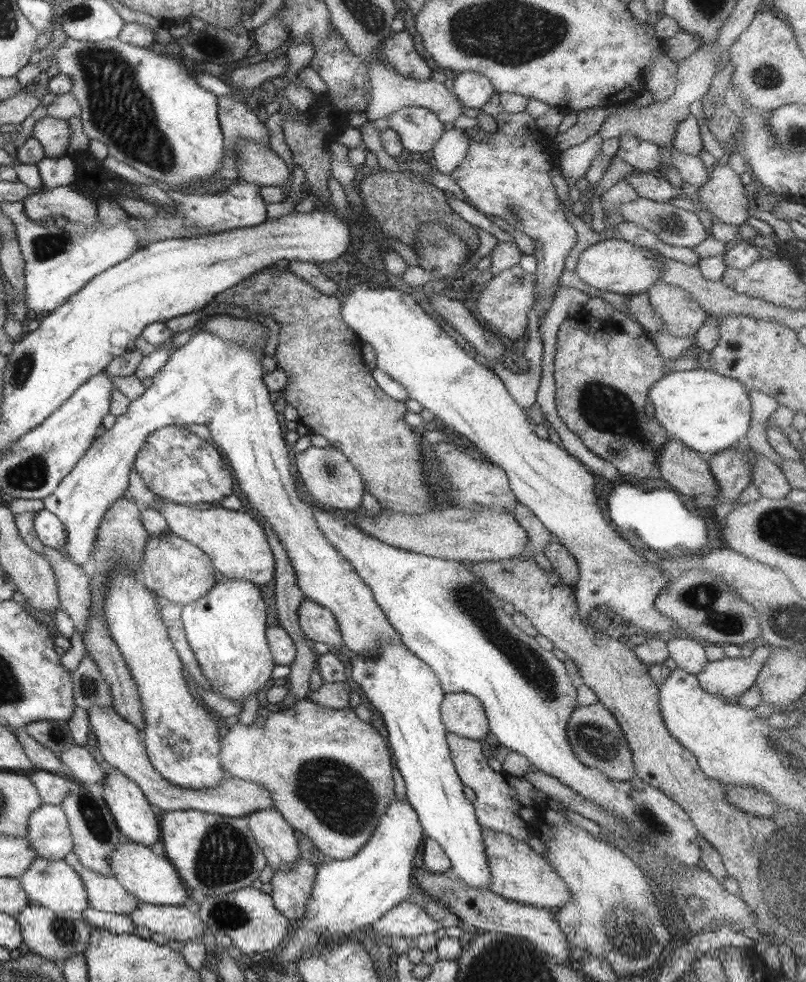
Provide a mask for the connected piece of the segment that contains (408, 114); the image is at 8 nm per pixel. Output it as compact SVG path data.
M406 106L386 116L388 128L394 130L408 152L427 152L440 139L443 124L434 112L417 106Z

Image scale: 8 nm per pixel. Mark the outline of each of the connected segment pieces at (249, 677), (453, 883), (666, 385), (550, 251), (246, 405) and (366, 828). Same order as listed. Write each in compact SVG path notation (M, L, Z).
M218 578L203 598L186 604L180 610L183 632L201 674L215 694L234 703L242 703L248 694L263 688L275 665L266 639L265 604L259 594L259 587L246 580Z
M415 868L411 872L411 880L424 896L439 902L450 913L454 914L463 926L472 929L473 932L496 931L510 936L520 937L529 943L539 946L547 956L553 958L553 962L563 966L571 962L569 955L569 943L567 937L559 931L553 910L533 908L523 904L517 904L496 896L489 889L480 889L465 884L459 877L451 872L430 873L421 868Z
M711 369L668 371L649 387L646 400L654 408L654 420L659 427L695 453L715 454L744 442L750 403L747 390L734 378Z
M497 130L495 133L489 133L487 139L482 139L479 142L472 141L471 144L468 144L467 152L465 153L465 156L463 157L463 160L459 163L459 166L455 170L453 170L450 173L451 178L455 181L455 184L459 186L461 189L461 192L463 192L463 196L465 196L465 200L469 206L473 206L477 211L479 211L484 216L495 216L495 218L499 218L499 220L503 220L503 222L509 224L509 227L525 234L525 236L528 236L533 241L533 252L532 256L534 256L536 260L536 271L533 274L535 276L535 304L538 306L538 317L544 313L544 310L547 310L549 308L551 298L553 298L553 292L557 290L560 286L557 285L557 277L560 275L560 272L563 270L564 263L566 258L568 257L569 251L575 246L577 237L575 230L573 230L573 226L569 224L567 218L565 218L565 214L563 213L563 210L561 209L561 206L559 205L560 201L557 198L557 194L555 193L555 186L551 183L551 179L549 179L549 172L553 170L554 167L554 158L558 154L557 148L552 149L550 152L551 158L547 158L548 152L546 150L550 150L550 145L553 143L553 141L547 140L545 137L541 136L539 132L535 131L527 131L524 135L513 135L508 137L507 135L503 135L501 131Z
M203 329L195 332L182 346L173 348L162 367L152 376L151 384L144 388L143 394L130 401L121 416L117 416L113 426L105 429L99 439L94 439L87 452L57 484L53 493L42 500L43 509L54 514L63 525L64 545L59 552L77 567L82 567L89 559L89 552L94 551L94 540L102 516L115 501L124 497L135 454L145 442L149 432L165 426L204 424L213 444L221 448L225 458L229 459L241 494L247 497L247 503L262 516L262 520L275 533L293 567L296 585L304 598L326 608L334 615L342 645L358 655L374 655L379 641L395 641L403 645L374 601L371 589L355 574L351 564L337 553L337 549L317 528L312 508L302 502L295 492L296 478L293 474L291 448L284 440L283 426L277 422L277 414L269 398L270 392L262 381L264 370L258 363L258 358L263 355L262 349L263 347L258 346L247 350Z
M307 698L302 699L295 702L291 708L283 709L276 713L267 713L265 721L260 728L255 723L249 725L249 727L238 722L231 725L231 727L226 729L224 736L220 737L218 745L218 761L224 774L228 774L229 777L236 779L248 780L265 787L270 792L270 797L272 798L271 808L280 812L292 829L305 834L311 841L311 844L328 860L351 858L371 838L375 827L379 824L379 819L383 816L386 808L393 802L393 799L395 799L395 795L393 795L393 780L391 779L391 761L393 758L390 748L385 745L383 738L369 725L369 722L362 721L353 710L348 708L333 710L327 707L319 707L307 700Z

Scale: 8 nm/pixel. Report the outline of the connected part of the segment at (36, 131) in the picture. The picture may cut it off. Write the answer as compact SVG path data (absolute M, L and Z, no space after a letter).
M43 117L33 125L31 136L40 142L45 157L67 155L70 126L66 120Z

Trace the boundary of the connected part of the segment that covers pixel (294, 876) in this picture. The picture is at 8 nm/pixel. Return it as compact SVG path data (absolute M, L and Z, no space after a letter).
M302 857L286 870L272 870L270 879L270 896L273 908L287 921L299 922L305 912L305 904L311 896L310 892L316 875L313 863Z

